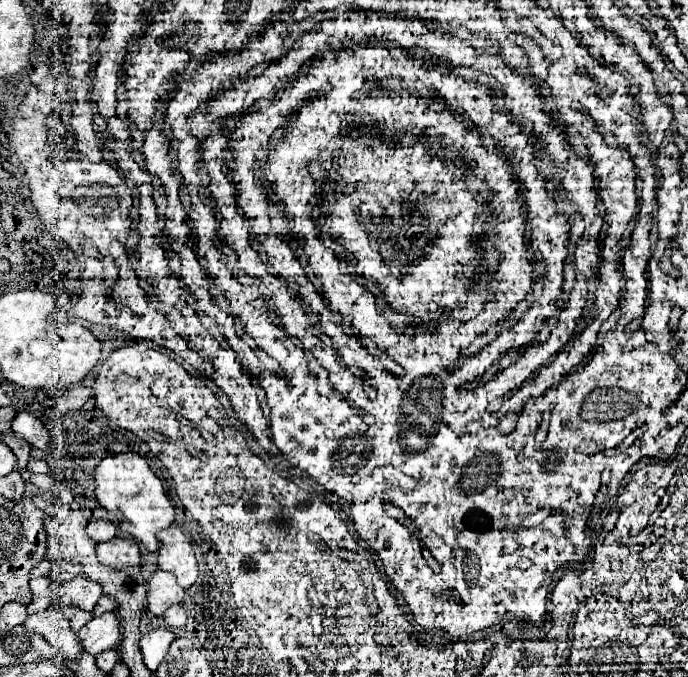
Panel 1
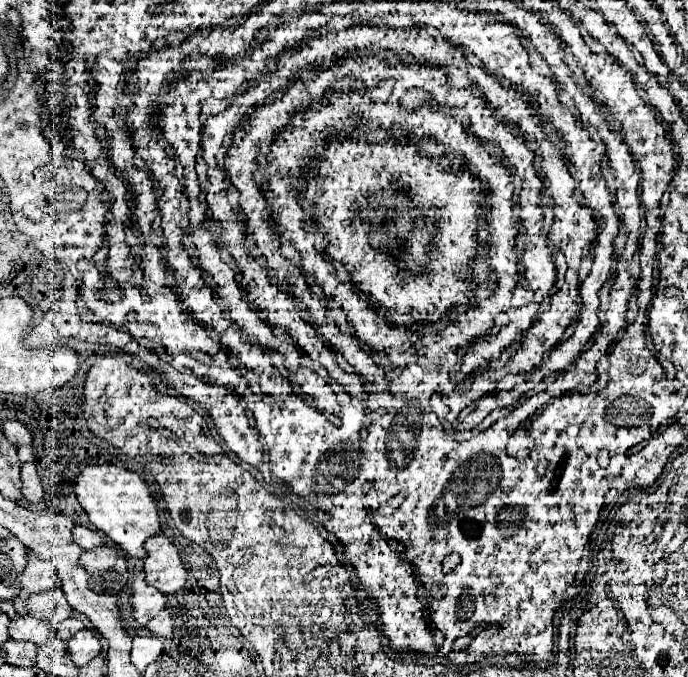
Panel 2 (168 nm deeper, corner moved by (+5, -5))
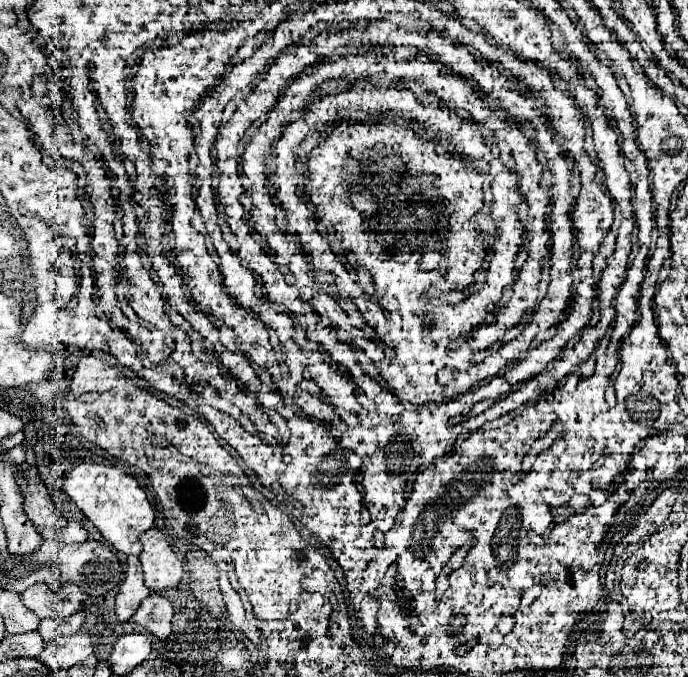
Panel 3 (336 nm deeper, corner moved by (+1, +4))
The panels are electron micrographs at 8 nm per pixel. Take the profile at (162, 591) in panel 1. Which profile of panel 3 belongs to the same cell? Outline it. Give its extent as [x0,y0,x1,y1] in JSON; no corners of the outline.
[115,556,151,622]

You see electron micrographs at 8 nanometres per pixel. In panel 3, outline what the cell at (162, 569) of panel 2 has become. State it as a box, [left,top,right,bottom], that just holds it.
[139,528,183,592]

